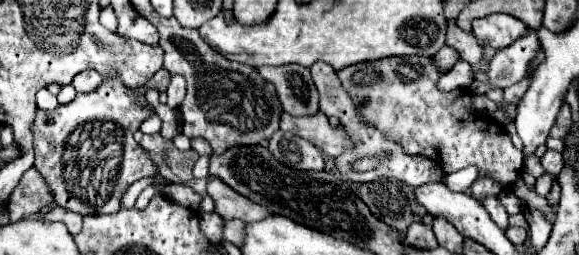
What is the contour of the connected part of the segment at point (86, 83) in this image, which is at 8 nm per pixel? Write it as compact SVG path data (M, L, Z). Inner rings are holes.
M85 70L79 76L75 76L71 84L77 92L95 92L103 84L103 78L95 70Z

